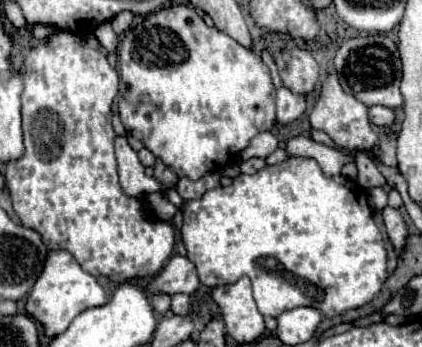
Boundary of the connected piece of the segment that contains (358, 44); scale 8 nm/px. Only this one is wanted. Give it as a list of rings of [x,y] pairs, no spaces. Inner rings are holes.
[[[370,34],[360,38],[346,40],[336,56],[334,56],[334,68],[340,78],[340,86],[350,96],[356,96],[366,106],[386,106],[386,108],[400,108],[402,106],[402,94],[400,94],[400,78],[402,78],[402,64],[398,56],[396,44],[382,34]]]

